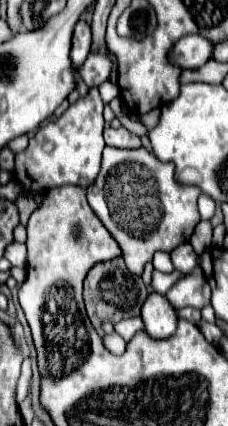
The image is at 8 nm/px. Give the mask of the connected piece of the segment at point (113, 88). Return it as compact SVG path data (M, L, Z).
M104 82L102 86L100 86L100 96L102 96L102 100L108 104L112 98L116 98L120 94L120 90L118 90L118 86L114 84L114 82Z

